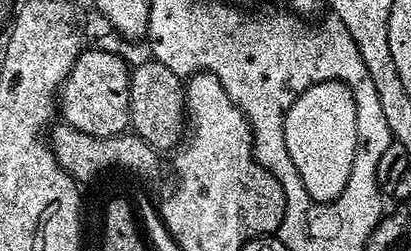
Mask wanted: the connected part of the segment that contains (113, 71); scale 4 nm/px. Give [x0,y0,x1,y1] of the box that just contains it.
[58,47,130,137]

